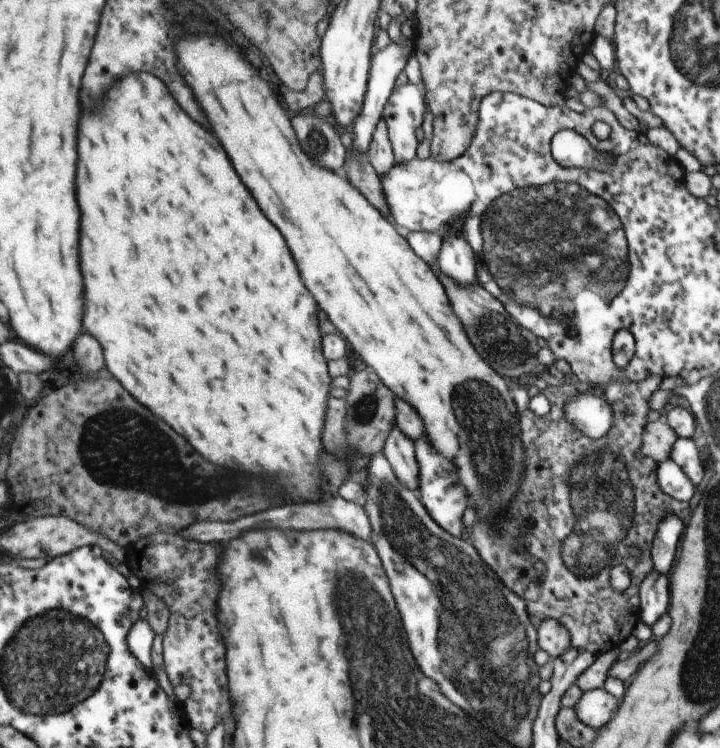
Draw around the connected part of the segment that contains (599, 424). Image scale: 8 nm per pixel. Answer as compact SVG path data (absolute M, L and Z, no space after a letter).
M583 393L567 400L563 417L588 439L597 439L610 428L612 412L603 398Z

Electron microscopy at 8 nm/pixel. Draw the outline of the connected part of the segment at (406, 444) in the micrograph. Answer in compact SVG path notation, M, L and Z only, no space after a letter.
M393 422L391 431L384 440L382 452L392 465L398 480L417 493L419 462L416 460L414 445L413 440L401 432L401 429Z

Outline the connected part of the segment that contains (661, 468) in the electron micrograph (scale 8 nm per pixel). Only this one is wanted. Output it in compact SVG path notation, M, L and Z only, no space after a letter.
M667 458L656 466L659 488L679 502L686 502L697 488L671 459Z

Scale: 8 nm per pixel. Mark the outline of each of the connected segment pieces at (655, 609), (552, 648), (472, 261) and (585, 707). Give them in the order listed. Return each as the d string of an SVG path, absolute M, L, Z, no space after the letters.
M651 570L638 586L640 620L651 626L661 618L670 603L671 584L663 573Z
M545 619L536 628L536 646L544 650L551 659L558 658L571 646L570 634L556 620Z
M461 232L442 238L436 258L439 272L452 278L459 286L475 283L476 262L477 258Z
M598 688L582 692L571 709L584 725L597 731L612 718L618 706L619 701L612 693Z

